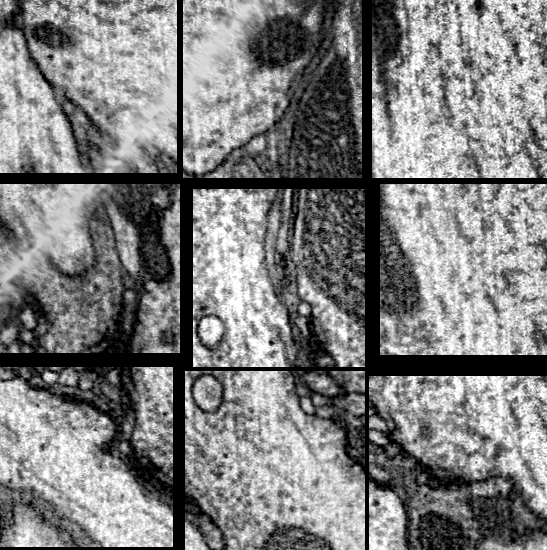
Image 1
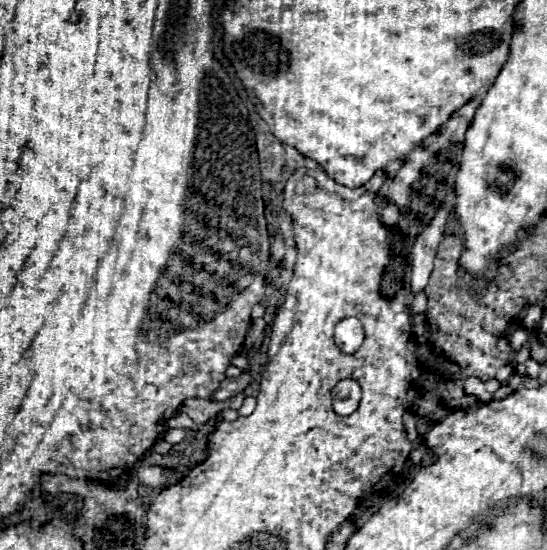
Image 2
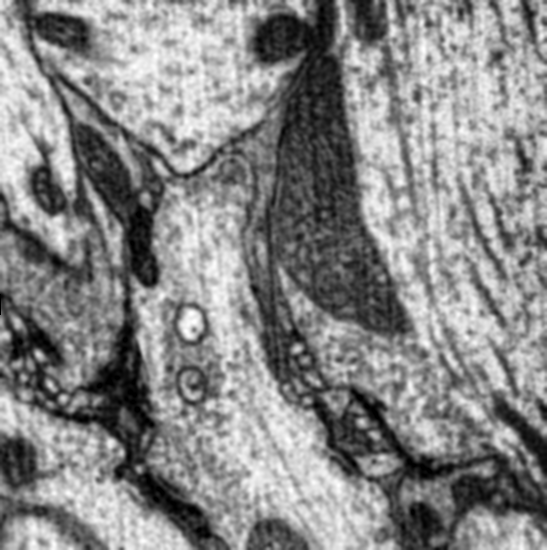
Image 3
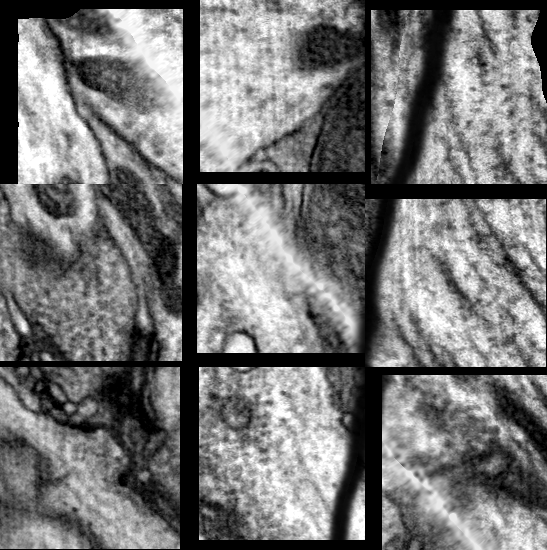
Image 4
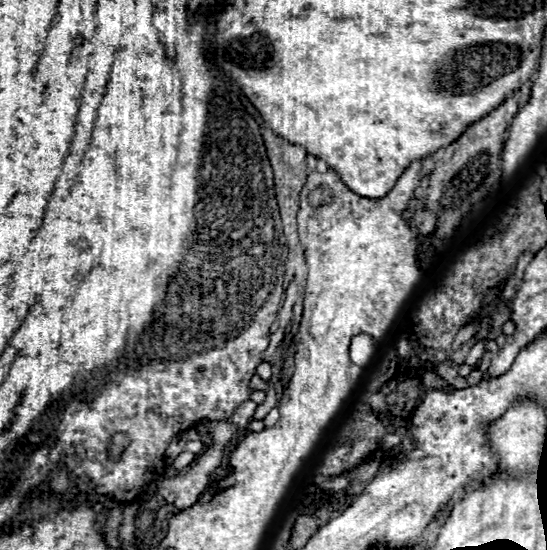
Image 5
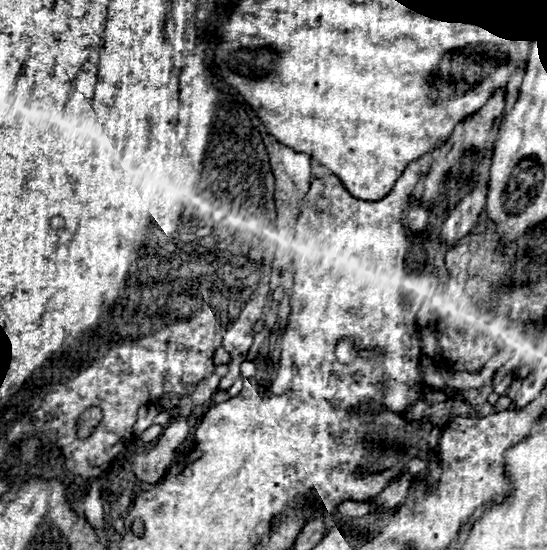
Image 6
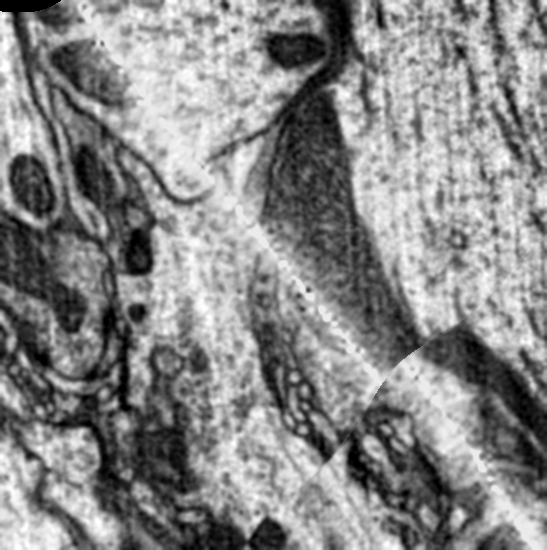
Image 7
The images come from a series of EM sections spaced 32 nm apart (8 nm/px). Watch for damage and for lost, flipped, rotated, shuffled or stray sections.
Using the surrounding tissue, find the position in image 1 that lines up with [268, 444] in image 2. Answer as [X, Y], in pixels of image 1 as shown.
[285, 441]

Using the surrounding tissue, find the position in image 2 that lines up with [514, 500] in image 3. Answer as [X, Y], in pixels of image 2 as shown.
[24, 513]

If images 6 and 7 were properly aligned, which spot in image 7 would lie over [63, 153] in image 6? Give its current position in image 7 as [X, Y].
[451, 172]

